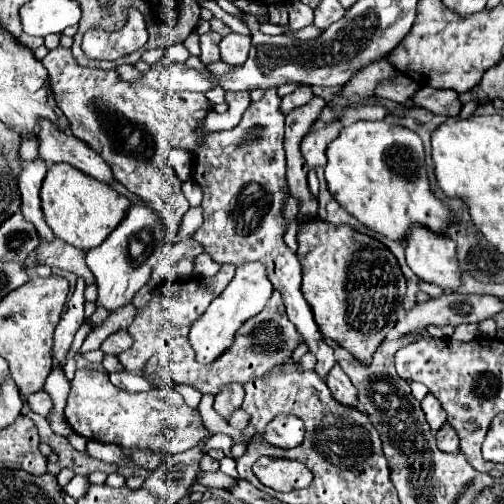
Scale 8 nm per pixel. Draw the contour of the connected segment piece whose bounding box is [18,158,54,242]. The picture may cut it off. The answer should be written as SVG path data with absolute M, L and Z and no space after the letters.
M40 158L36 162L22 162L24 170L18 178L18 186L20 186L20 194L22 194L22 214L26 216L26 220L30 220L40 238L46 240L46 242L52 242L54 240L54 234L52 230L48 228L44 216L42 216L42 208L40 208L40 186L42 186L42 180L48 172L48 166L46 162Z

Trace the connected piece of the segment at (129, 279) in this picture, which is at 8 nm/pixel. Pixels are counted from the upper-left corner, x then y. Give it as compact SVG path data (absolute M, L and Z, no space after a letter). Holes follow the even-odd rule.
M144 202L142 204L132 204L128 208L126 218L120 222L120 226L96 248L88 250L86 254L86 264L90 272L96 278L96 288L98 288L98 298L96 306L106 308L110 314L120 310L122 306L130 304L134 294L150 280L152 268L158 262L158 250L164 246L166 236L162 228L162 220L158 218L156 212L152 212ZM150 232L152 242L146 244L140 234Z

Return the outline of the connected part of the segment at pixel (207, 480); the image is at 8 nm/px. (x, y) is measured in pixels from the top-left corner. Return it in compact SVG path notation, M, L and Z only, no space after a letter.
M200 472L200 478L198 478L200 484L204 486L210 486L210 488L220 488L220 490L228 490L228 488L234 488L234 482L236 478L232 476L226 476L224 472L210 472L210 474L204 474Z

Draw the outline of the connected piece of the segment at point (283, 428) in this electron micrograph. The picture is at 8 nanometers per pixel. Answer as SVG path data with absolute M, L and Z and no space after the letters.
M278 414L264 430L264 434L260 438L264 438L266 444L288 450L288 448L296 448L298 444L302 444L304 440L304 424L300 418L290 416L290 414Z

